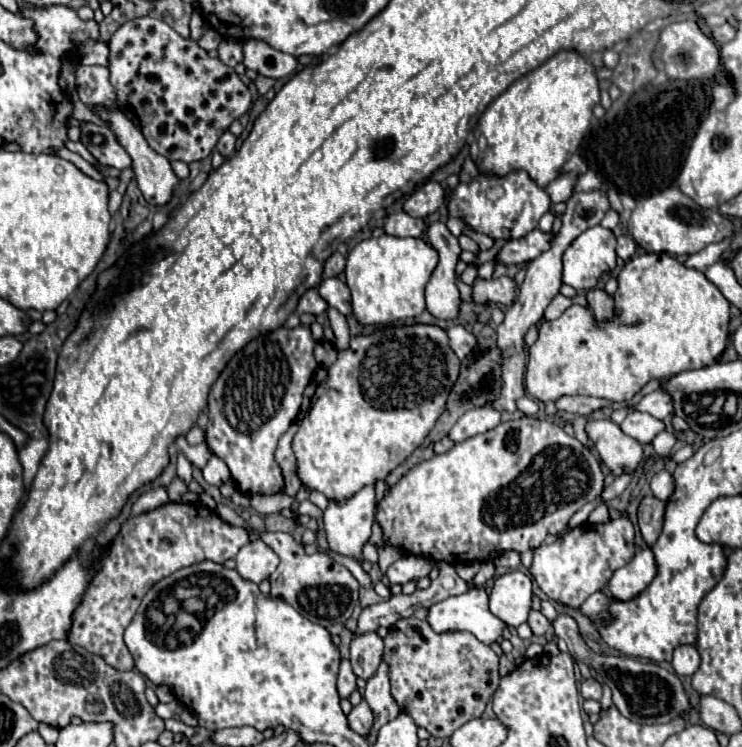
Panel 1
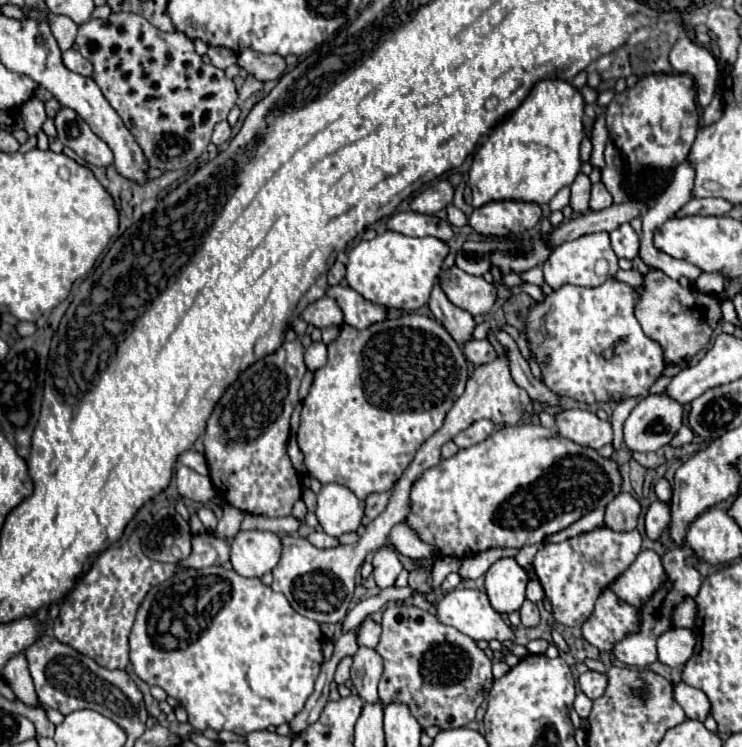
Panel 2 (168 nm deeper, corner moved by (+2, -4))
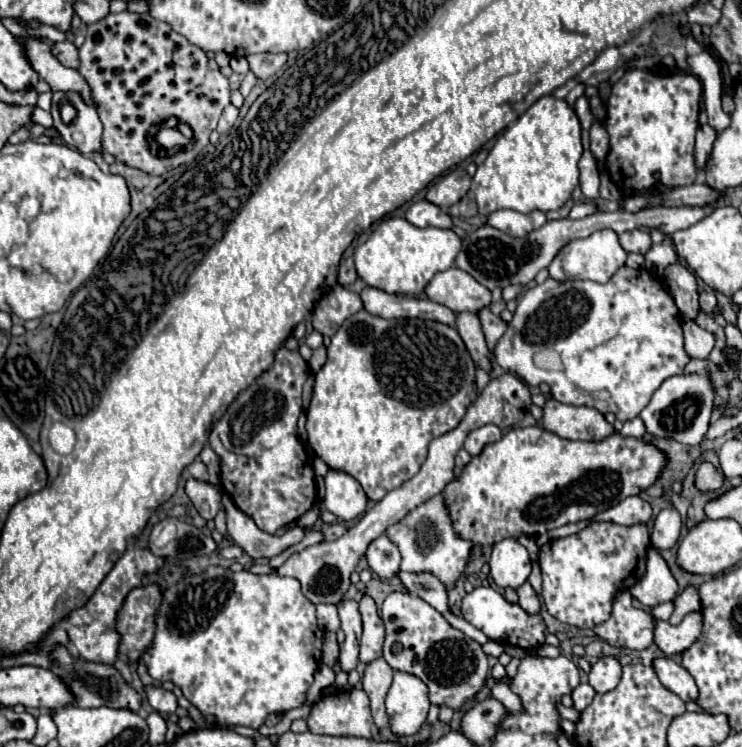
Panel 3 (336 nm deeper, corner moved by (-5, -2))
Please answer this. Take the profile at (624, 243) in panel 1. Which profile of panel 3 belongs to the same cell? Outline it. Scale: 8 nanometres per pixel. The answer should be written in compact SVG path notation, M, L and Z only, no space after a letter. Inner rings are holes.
M634 229L634 231L626 231L626 233L620 235L620 245L628 253L640 253L640 255L644 255L652 247L652 239L650 239L648 231Z

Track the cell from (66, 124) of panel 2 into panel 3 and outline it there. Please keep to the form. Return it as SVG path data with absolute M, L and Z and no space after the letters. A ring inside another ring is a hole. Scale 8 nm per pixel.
M54 91L52 93L52 107L50 113L54 117L54 127L60 131L62 141L68 147L78 149L84 155L90 155L92 151L100 149L100 135L102 135L102 123L98 119L98 113L92 105L84 103L80 93L72 91ZM70 103L76 109L76 117L72 123L64 123L60 119L60 105Z

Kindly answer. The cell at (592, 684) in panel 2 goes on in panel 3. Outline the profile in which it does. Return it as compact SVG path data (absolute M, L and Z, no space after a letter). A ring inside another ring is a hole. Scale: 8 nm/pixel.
M600 657L594 665L592 671L588 675L590 685L598 691L598 693L606 693L612 691L622 675L622 665L618 663L618 659L614 657Z

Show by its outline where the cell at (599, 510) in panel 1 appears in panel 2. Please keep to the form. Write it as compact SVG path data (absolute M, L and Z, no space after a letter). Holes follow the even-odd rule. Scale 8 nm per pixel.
M619 493L605 511L605 525L613 531L625 531L635 529L637 517L639 517L639 503L629 493Z

